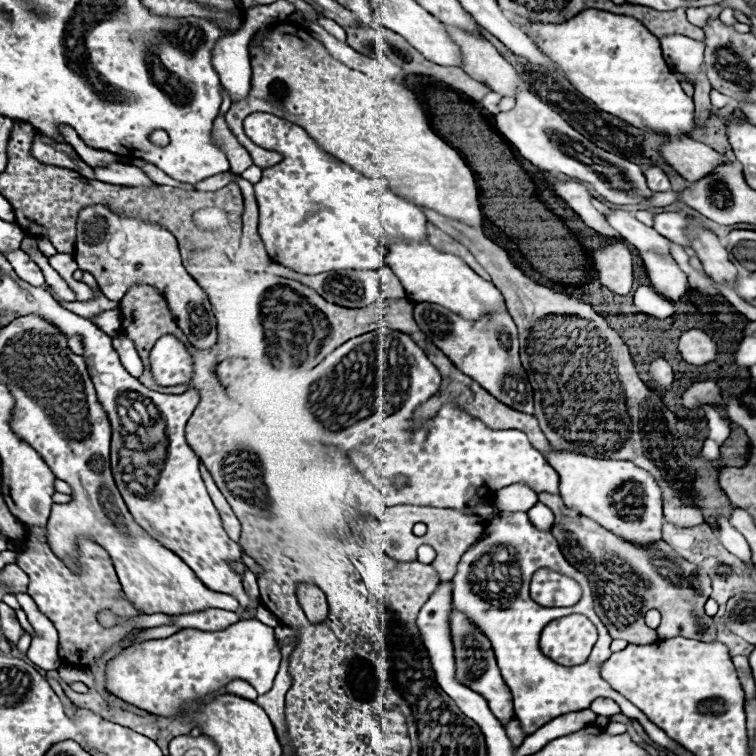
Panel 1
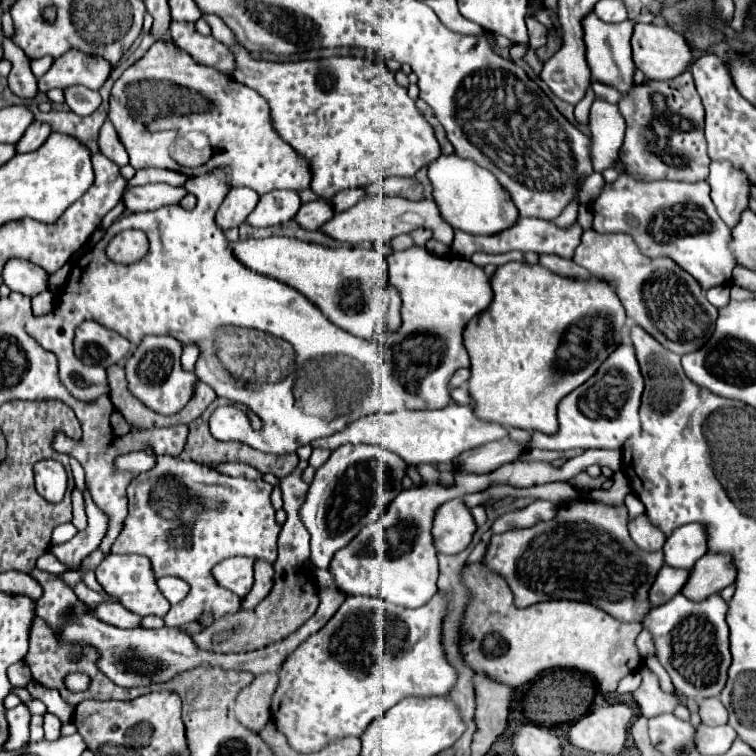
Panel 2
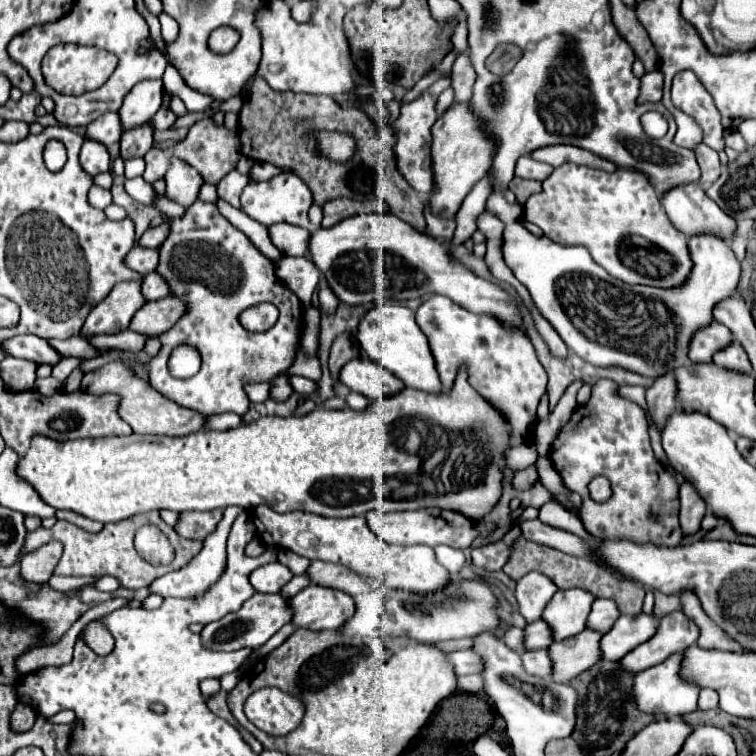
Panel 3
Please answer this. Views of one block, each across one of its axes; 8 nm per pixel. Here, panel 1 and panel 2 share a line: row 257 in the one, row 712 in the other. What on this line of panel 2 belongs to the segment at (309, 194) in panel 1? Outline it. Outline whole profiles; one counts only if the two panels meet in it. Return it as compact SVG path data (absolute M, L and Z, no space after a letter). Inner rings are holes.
M438 594L420 608L402 608L372 596L348 596L324 628L304 640L278 670L278 686L270 698L270 714L288 744L302 754L318 752L342 736L360 736L372 720L410 696L444 696L456 682L440 644L440 620L446 602Z

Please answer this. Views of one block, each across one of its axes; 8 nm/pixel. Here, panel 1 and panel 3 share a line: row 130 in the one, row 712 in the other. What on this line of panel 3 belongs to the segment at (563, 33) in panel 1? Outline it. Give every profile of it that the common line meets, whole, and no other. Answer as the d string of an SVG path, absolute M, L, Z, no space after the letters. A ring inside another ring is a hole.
M676 652L670 658L666 658L662 664L656 664L648 670L638 672L636 682L634 682L634 700L636 700L638 710L652 712L652 714L666 714L666 716L684 716L696 710L700 690L696 688L696 684L686 682L680 676L682 656L684 656L682 652Z

